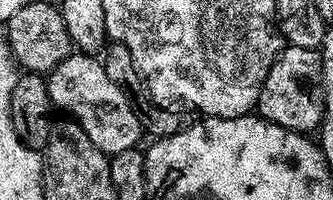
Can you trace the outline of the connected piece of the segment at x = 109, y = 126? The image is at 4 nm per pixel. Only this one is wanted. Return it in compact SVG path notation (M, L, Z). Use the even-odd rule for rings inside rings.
M73 51L53 67L46 80L53 106L59 112L61 109L68 113L64 115L80 125L90 143L94 143L94 147L101 149L105 155L135 149L141 144L140 116L136 114L133 98L122 92L110 75L106 75L103 64L95 56Z

